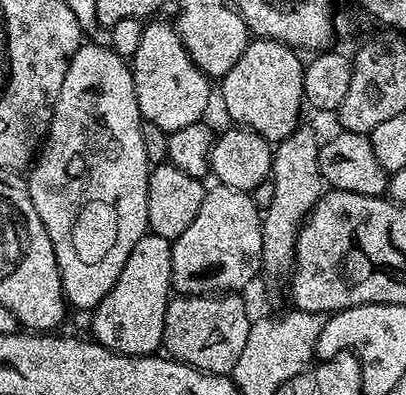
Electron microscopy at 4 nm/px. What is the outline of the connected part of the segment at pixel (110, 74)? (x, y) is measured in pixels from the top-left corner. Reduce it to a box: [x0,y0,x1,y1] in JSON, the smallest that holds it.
[28,42,152,310]

